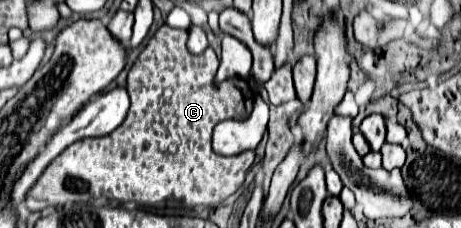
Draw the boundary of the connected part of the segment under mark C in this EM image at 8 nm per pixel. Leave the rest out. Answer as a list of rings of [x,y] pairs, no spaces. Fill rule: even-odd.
[[[162,25],[146,49],[136,59],[134,67],[126,79],[126,89],[130,97],[130,111],[126,121],[118,131],[108,137],[80,139],[68,145],[40,175],[26,195],[26,207],[30,211],[42,211],[46,207],[64,205],[68,201],[88,201],[88,197],[106,197],[116,201],[136,201],[140,205],[156,207],[162,201],[170,199],[170,207],[194,207],[204,205],[212,207],[222,203],[228,195],[244,183],[244,177],[254,161],[254,151],[240,153],[236,157],[224,157],[212,151],[212,129],[224,119],[248,119],[252,105],[250,95],[254,95],[248,83],[240,79],[228,79],[216,83],[218,57],[211,47],[202,55],[192,55],[186,49],[188,29],[172,29]]]

